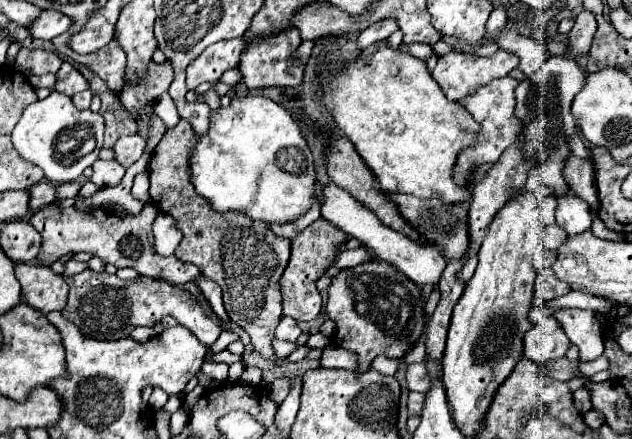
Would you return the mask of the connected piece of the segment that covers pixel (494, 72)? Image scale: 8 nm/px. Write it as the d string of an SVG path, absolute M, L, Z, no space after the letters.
M497 50L493 56L487 56L487 58L481 58L481 56L475 56L475 54L465 54L465 52L449 52L445 56L439 56L439 62L435 66L435 70L431 72L431 78L437 80L439 88L445 92L445 96L453 102L457 102L459 98L471 94L475 88L495 80L495 78L501 78L501 76L507 76L511 70L517 68L517 54L513 52L507 52L507 50Z

